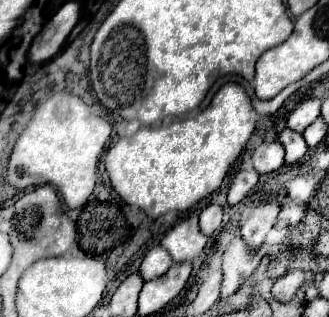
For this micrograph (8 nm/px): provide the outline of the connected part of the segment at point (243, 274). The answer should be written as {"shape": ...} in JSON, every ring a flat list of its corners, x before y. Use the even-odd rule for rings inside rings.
{"shape":[[236,236,222,256,222,296,220,298,232,296,242,286,242,282,256,270,256,266,266,254,272,254,272,246,264,244,262,248,256,250,256,254,252,254,248,246,242,242,242,238]]}

